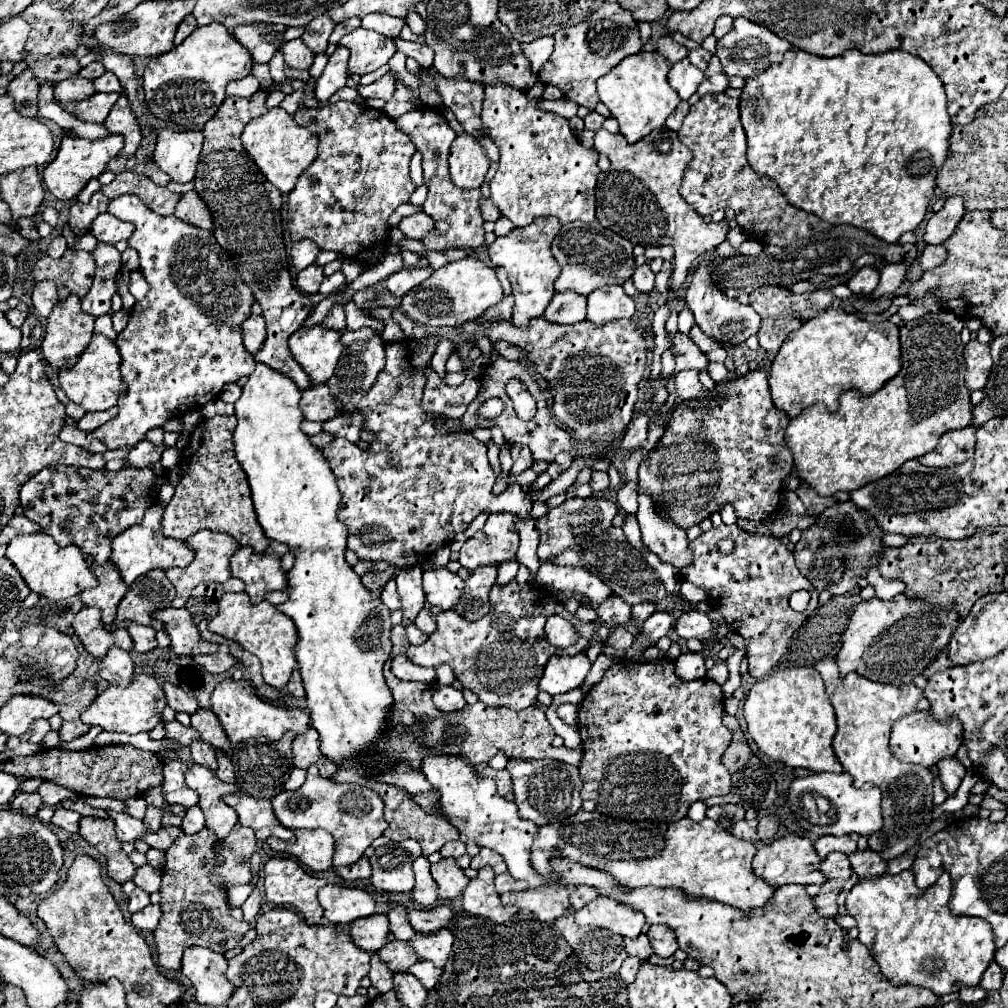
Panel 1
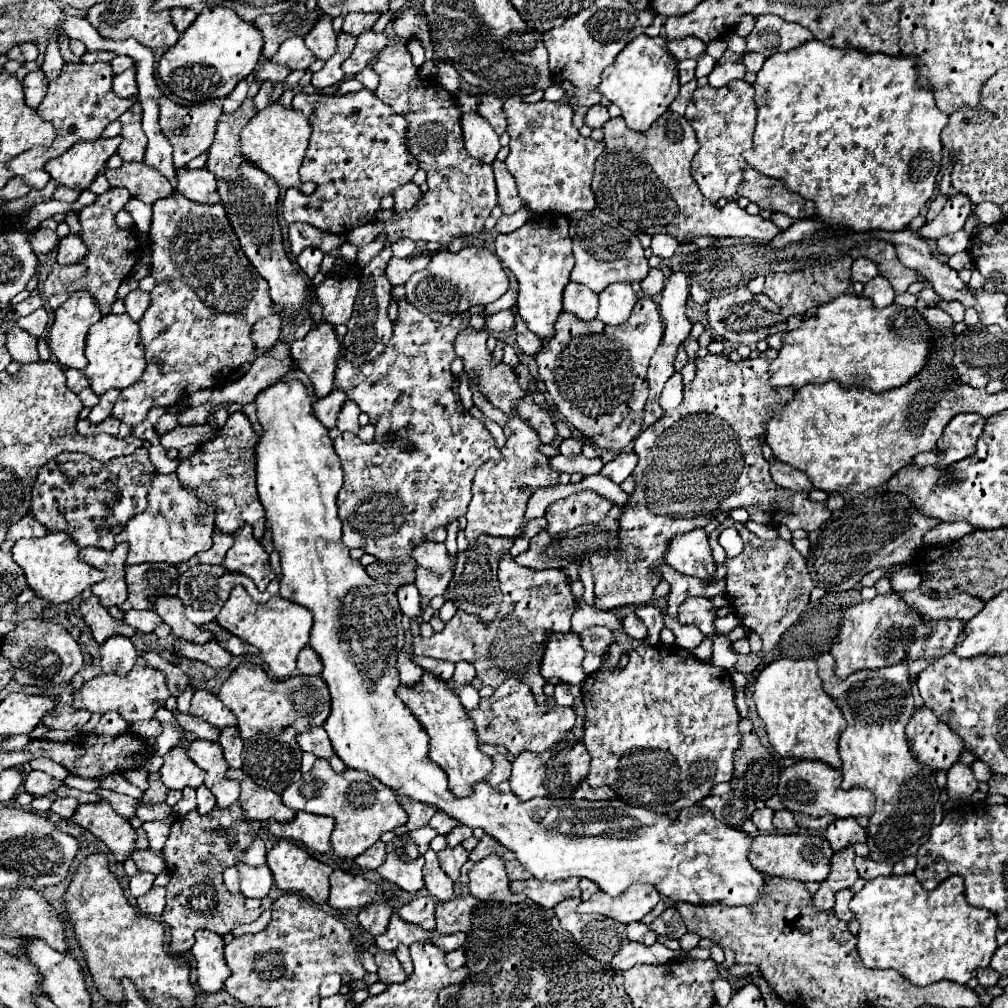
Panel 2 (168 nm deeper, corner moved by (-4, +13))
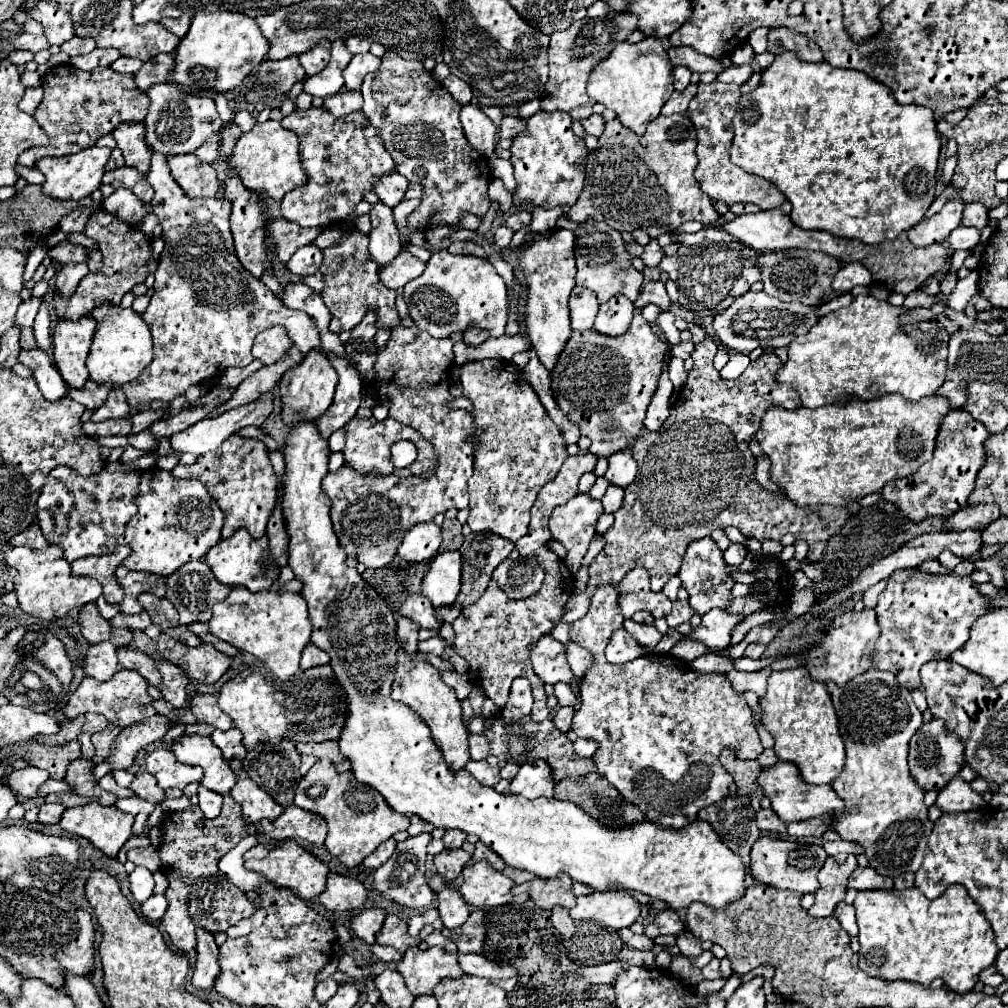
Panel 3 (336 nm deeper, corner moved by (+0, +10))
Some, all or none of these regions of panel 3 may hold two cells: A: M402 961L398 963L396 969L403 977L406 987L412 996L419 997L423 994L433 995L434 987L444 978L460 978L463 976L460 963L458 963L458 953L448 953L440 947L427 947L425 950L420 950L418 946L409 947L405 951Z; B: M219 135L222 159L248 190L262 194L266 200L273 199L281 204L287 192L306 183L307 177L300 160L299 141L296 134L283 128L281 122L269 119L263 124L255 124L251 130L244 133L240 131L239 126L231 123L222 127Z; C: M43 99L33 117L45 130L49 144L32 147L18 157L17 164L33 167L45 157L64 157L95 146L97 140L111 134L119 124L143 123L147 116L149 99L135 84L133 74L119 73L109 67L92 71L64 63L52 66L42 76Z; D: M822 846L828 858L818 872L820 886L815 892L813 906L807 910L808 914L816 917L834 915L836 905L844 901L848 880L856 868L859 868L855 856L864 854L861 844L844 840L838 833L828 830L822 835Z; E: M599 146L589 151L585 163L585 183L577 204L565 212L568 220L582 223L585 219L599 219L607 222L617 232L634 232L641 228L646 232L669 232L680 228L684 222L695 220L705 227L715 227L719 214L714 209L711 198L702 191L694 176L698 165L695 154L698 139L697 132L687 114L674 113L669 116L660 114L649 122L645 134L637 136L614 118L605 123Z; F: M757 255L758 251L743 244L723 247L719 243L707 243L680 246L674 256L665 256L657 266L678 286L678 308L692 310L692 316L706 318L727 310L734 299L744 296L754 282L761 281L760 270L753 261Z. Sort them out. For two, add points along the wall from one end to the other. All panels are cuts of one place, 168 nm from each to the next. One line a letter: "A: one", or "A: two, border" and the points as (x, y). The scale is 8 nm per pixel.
A: one
B: two, border (243, 133), (231, 149), (228, 163)
C: one
D: two, border (855, 855), (850, 854), (841, 862), (838, 862), (831, 855), (828, 856)
E: one
F: one

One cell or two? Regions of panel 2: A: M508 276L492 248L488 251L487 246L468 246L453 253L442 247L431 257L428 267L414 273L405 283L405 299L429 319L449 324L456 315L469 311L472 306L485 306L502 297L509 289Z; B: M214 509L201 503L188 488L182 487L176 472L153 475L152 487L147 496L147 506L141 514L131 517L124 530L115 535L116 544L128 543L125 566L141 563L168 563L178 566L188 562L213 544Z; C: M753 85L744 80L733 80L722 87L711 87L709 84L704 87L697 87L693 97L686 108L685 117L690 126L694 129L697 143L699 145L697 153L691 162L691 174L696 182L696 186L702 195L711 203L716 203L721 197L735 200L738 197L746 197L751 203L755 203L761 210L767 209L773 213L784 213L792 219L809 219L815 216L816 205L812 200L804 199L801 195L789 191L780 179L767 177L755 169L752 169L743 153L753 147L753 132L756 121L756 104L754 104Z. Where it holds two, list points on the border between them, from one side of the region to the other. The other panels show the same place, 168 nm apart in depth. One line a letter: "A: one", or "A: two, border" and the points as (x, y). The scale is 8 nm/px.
A: one
B: one
C: one

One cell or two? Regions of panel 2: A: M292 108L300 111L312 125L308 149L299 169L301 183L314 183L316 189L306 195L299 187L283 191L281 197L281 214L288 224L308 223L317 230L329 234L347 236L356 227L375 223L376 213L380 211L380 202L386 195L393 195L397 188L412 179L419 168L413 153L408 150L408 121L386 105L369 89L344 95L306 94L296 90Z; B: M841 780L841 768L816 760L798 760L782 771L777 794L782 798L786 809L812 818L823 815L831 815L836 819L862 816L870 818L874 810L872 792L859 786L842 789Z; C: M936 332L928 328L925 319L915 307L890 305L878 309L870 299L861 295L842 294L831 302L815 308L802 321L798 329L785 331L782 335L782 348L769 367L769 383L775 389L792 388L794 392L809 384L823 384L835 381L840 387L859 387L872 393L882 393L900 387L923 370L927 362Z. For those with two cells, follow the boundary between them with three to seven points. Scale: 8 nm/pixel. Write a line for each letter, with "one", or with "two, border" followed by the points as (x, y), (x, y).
A: one
B: one
C: one

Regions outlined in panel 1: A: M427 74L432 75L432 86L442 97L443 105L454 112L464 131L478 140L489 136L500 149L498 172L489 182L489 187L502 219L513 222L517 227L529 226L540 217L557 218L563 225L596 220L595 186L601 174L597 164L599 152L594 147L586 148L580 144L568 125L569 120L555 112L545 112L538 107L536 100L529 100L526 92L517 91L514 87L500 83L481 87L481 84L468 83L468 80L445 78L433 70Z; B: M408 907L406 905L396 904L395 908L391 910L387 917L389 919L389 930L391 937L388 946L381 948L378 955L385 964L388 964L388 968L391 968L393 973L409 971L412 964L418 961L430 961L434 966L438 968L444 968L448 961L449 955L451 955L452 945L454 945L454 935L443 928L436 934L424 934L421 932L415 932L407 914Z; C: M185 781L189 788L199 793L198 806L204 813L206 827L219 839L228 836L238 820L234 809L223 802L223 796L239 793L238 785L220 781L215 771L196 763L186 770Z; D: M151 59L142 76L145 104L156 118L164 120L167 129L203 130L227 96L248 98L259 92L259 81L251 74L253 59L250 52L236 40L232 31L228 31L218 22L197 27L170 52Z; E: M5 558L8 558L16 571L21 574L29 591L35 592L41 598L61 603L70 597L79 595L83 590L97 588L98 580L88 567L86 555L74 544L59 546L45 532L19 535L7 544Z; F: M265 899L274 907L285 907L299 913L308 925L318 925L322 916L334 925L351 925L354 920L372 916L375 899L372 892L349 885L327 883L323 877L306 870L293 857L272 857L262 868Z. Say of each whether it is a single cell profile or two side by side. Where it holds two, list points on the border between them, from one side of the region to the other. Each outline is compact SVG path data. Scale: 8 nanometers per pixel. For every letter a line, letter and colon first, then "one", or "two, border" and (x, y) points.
A: two, border (485, 87), (480, 117), (489, 135)
B: two, border (415, 932), (406, 940), (400, 940), (392, 936)
C: one
D: two, border (250, 73), (240, 79), (233, 79), (226, 87), (227, 95)
E: one
F: two, border (327, 883), (316, 894), (323, 915)

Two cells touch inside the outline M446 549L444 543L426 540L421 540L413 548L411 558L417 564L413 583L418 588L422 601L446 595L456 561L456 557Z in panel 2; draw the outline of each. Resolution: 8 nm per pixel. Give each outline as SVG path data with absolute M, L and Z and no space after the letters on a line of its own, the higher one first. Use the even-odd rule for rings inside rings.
M421 540L413 548L411 558L436 575L445 575L445 572L453 572L456 561L456 557L450 555L446 549L444 543Z
M417 564L414 575L413 583L418 588L422 601L428 601L439 595L446 595L453 572L445 572L445 575L436 575L433 571L429 571Z

